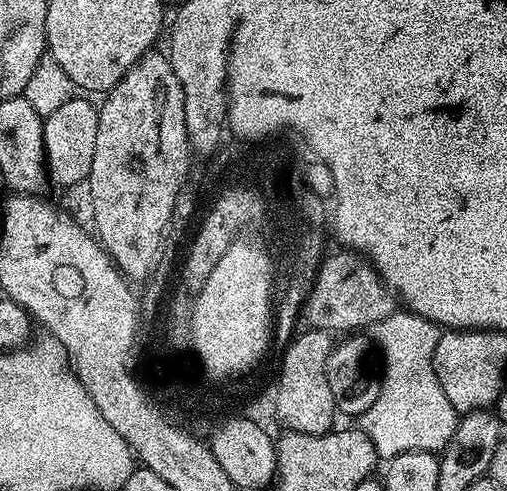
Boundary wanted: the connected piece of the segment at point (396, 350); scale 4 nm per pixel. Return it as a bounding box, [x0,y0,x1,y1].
[361,311,457,459]

